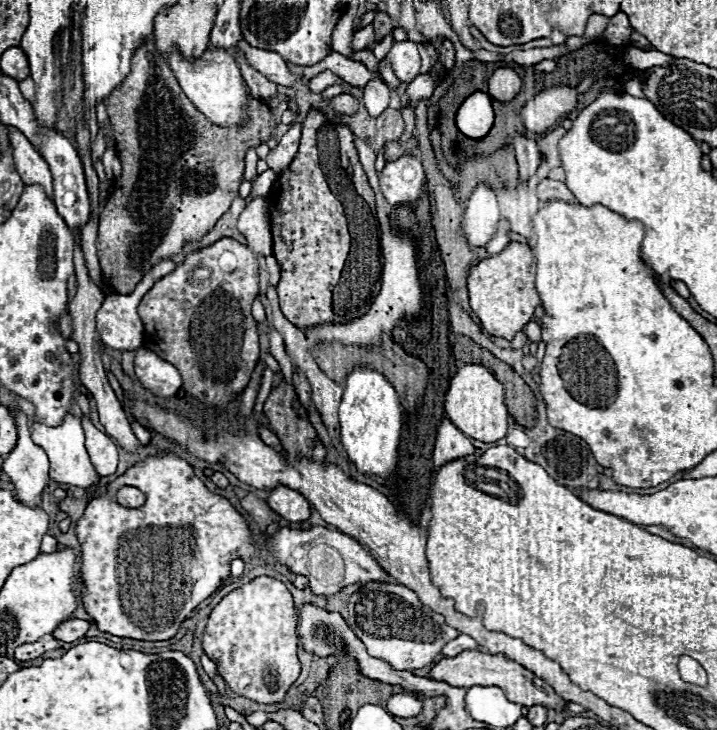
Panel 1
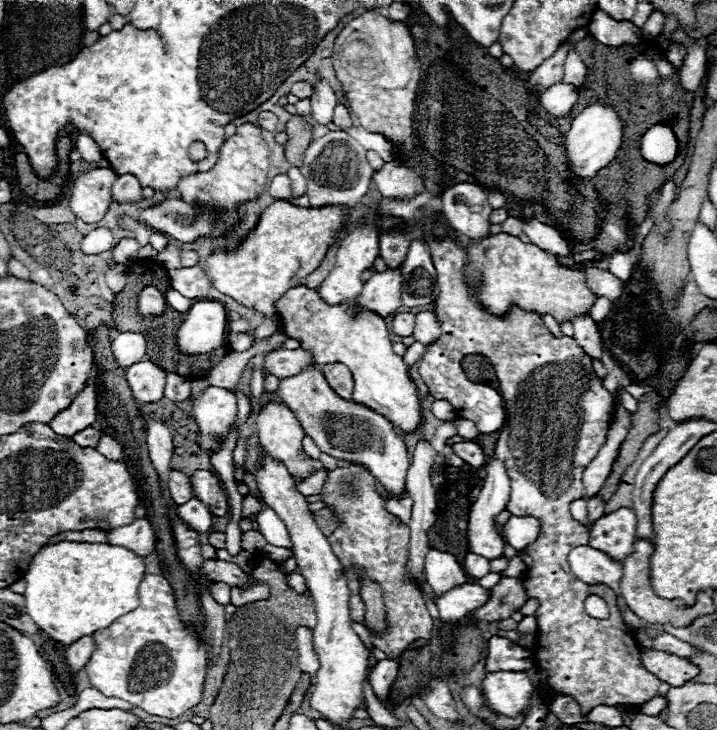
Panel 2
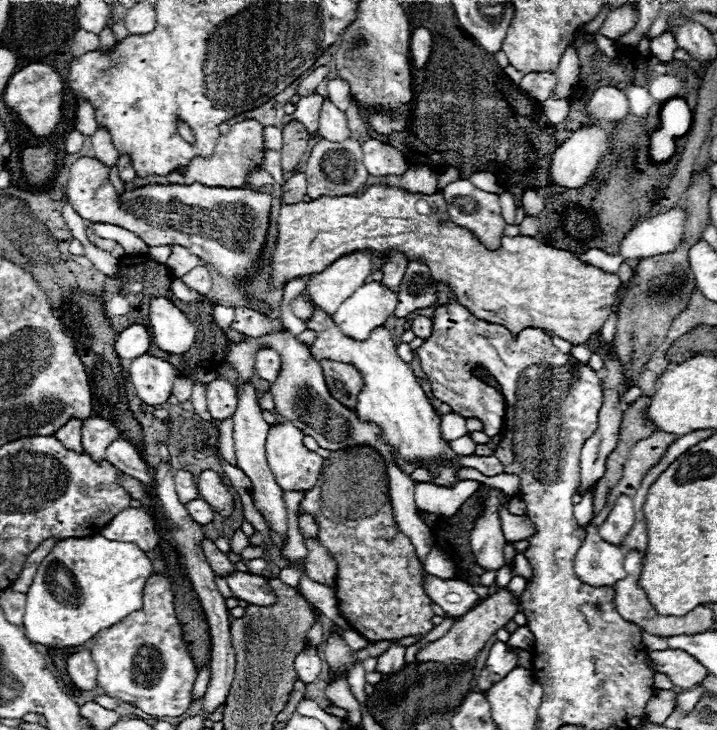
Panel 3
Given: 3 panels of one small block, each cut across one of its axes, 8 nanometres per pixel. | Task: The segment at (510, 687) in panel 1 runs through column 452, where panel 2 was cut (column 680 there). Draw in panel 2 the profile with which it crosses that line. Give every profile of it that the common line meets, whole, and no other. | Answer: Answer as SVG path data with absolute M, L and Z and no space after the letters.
M646 648L642 650L642 664L648 672L658 676L662 682L668 682L670 686L682 686L692 678L696 678L700 672L698 666L694 666L686 658Z

